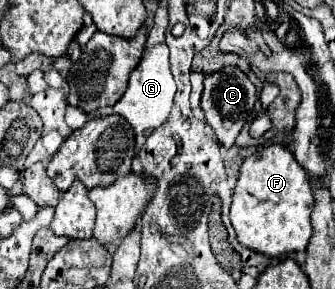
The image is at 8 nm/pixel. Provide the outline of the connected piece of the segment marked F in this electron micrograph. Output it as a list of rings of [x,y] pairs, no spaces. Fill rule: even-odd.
[[[272,144],[244,160],[230,206],[230,222],[242,246],[272,258],[306,250],[312,234],[312,208],[314,196],[306,170],[286,146]]]

